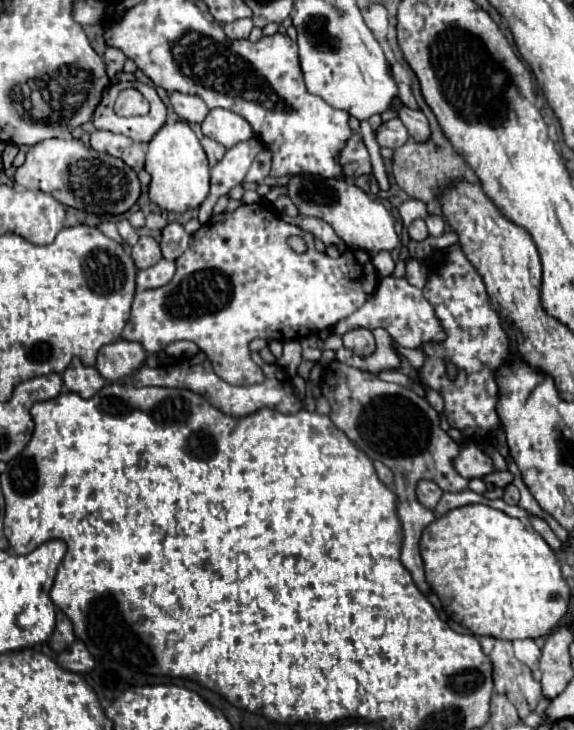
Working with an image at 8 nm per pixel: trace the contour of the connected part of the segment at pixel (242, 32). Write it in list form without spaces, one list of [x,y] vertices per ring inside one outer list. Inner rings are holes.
[[[242,18],[242,20],[234,20],[230,24],[224,24],[224,34],[230,40],[238,40],[238,38],[248,38],[250,30],[252,30],[252,20],[250,18]]]

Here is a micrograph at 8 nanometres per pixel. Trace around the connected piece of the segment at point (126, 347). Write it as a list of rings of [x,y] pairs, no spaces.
[[[118,340],[114,344],[106,344],[100,348],[96,370],[104,380],[116,382],[120,378],[134,374],[144,364],[144,360],[146,352],[138,342]]]

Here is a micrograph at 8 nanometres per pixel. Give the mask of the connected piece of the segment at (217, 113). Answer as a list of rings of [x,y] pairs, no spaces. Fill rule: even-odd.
[[[212,108],[202,122],[202,132],[204,132],[204,136],[224,144],[226,148],[230,148],[238,142],[250,140],[254,136],[250,124],[242,116],[226,110],[226,108]]]

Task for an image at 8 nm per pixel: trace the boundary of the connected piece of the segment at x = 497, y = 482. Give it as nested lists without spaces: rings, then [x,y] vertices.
[[[508,470],[506,472],[494,472],[494,474],[490,474],[490,478],[484,478],[486,484],[494,484],[494,486],[506,486],[512,480],[514,480],[514,476]]]

